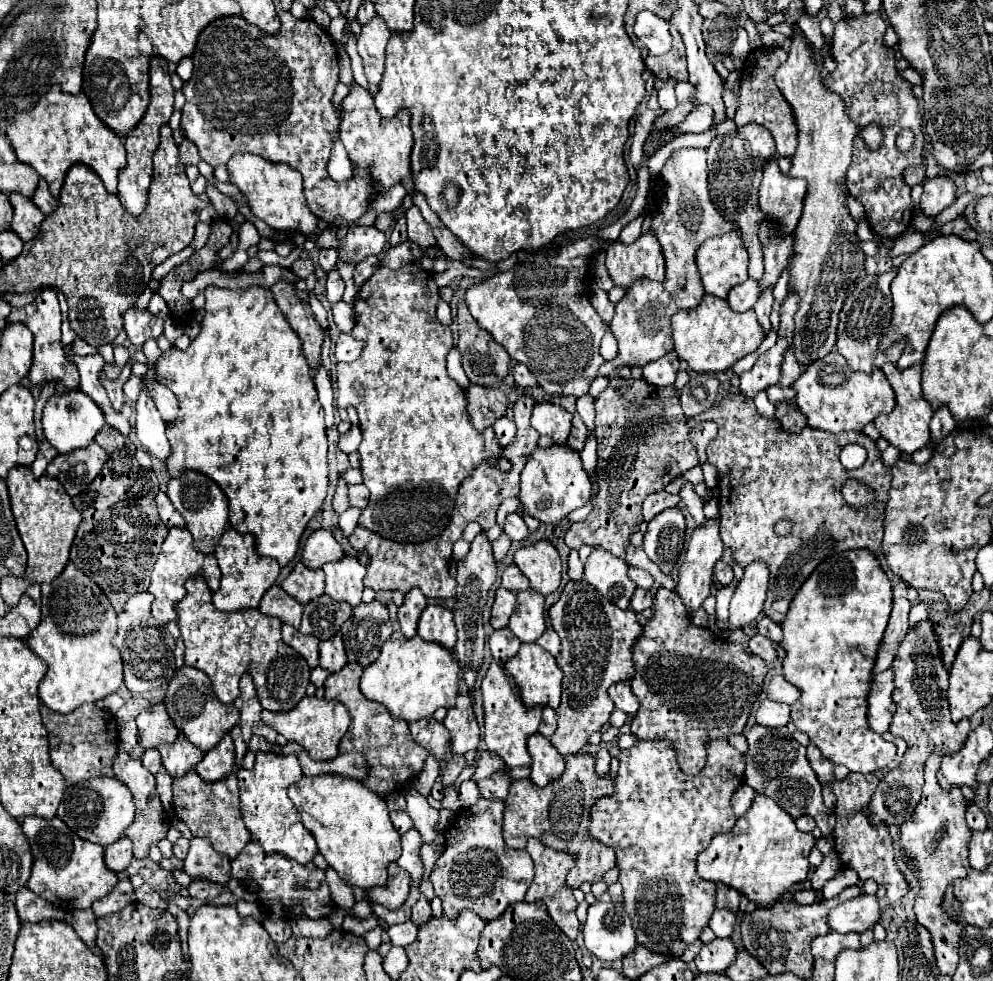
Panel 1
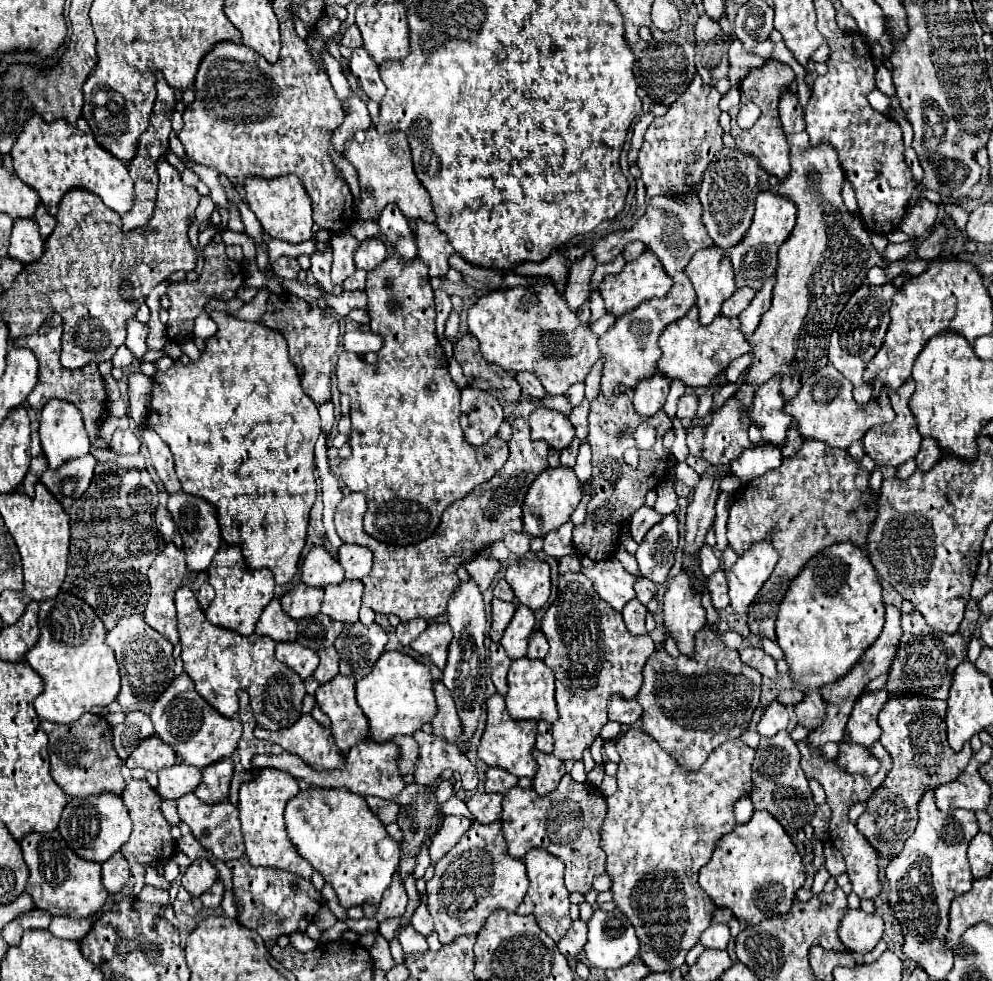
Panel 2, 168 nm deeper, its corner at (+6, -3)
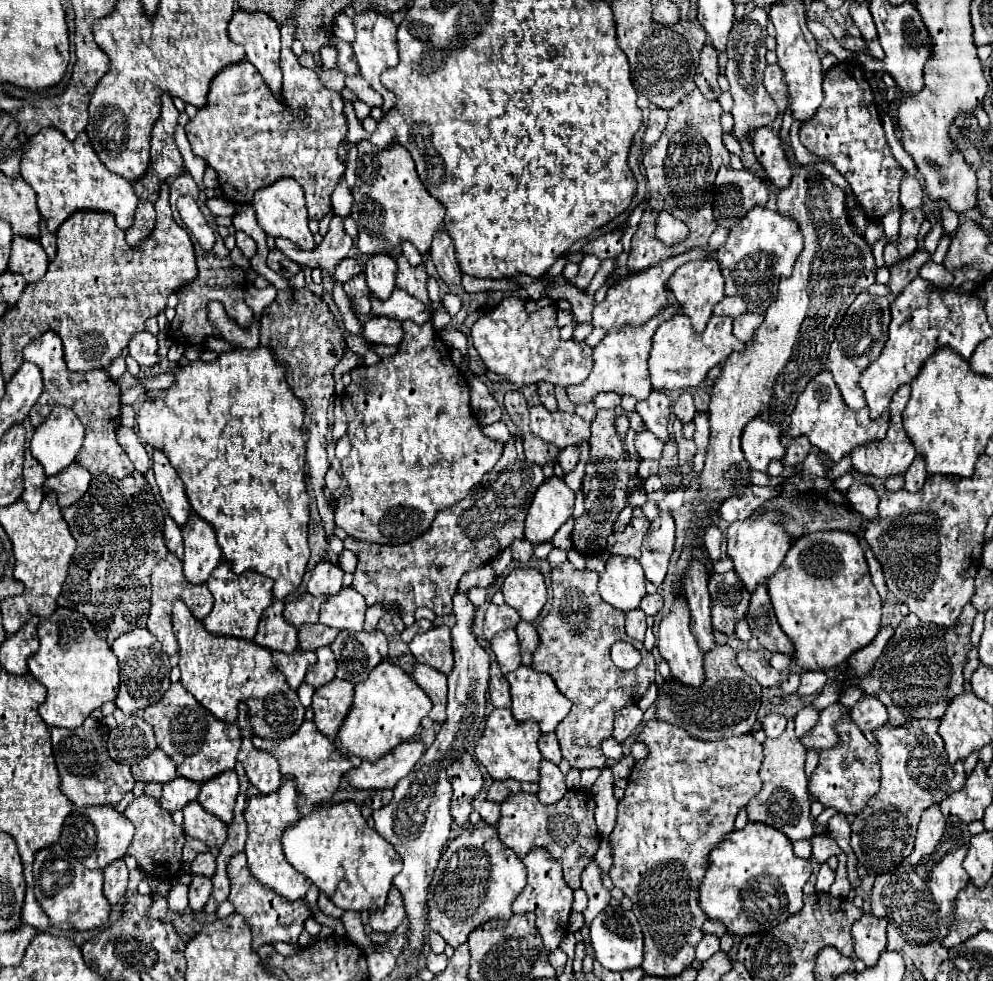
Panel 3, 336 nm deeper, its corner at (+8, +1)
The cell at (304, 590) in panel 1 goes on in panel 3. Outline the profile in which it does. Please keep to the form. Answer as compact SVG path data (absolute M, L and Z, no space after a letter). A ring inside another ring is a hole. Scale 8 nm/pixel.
M303 593L299 599L285 603L283 615L295 627L299 627L301 623L315 623L317 617L319 617L321 601L323 601L323 597L315 597L315 595Z

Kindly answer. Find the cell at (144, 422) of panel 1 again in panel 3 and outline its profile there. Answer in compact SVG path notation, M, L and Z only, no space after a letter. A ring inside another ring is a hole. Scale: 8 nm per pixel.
M153 449L153 471L161 491L161 499L165 501L169 515L175 519L177 525L183 525L187 521L191 505L185 495L183 481L179 479L177 471L171 467L167 455L161 449Z

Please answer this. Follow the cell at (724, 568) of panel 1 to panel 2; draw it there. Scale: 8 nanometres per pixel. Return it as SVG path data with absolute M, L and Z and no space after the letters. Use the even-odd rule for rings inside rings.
M717 571L711 577L707 577L707 589L711 593L711 601L713 601L713 607L717 611L723 611L723 609L729 607L727 579L725 579L725 573L723 571Z

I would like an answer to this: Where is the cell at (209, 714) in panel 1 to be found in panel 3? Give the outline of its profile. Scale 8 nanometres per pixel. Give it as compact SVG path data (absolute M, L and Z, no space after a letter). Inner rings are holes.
M181 681L171 683L161 701L145 709L143 719L155 729L157 745L177 763L177 775L203 783L221 771L233 769L241 747L241 731L237 723L225 723L207 711Z

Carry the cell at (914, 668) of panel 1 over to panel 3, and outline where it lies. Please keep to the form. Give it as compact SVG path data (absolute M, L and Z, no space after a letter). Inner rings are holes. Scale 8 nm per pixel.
M913 719L901 727L893 727L893 725L885 723L883 727L877 727L873 731L875 739L879 741L881 789L877 795L871 797L867 807L855 815L855 821L851 825L851 847L853 847L859 863L865 865L867 871L871 871L875 875L887 873L891 867L897 867L903 859L907 859L907 855L911 855L913 843L915 843L915 829L921 819L921 813L927 807L943 801L951 791L959 791L959 787L963 787L963 783L967 779L965 769L963 769L963 759L959 759L955 765L949 763L945 747L943 747L943 739L939 737L937 729L939 729L939 719L935 719L935 721Z

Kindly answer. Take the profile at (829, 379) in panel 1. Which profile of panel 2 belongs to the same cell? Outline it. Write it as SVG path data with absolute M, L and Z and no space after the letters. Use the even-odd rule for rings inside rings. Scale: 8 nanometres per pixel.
M827 365L813 377L809 377L801 391L789 403L785 403L783 409L797 421L801 437L823 441L829 447L847 449L853 441L861 441L865 431L883 423L891 423L895 419L895 411L891 409L885 391L879 399L871 399L867 405L857 405L851 391L851 383L833 365Z

